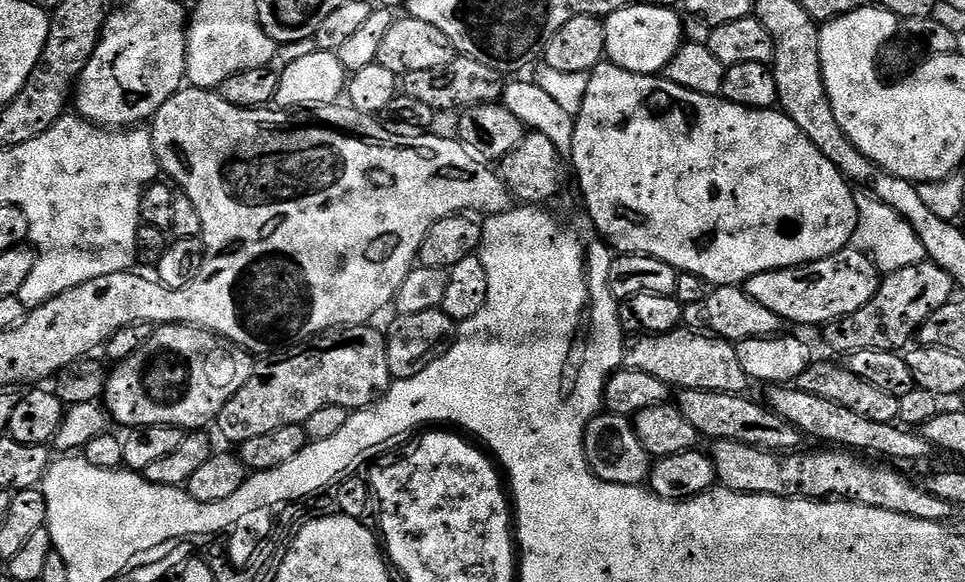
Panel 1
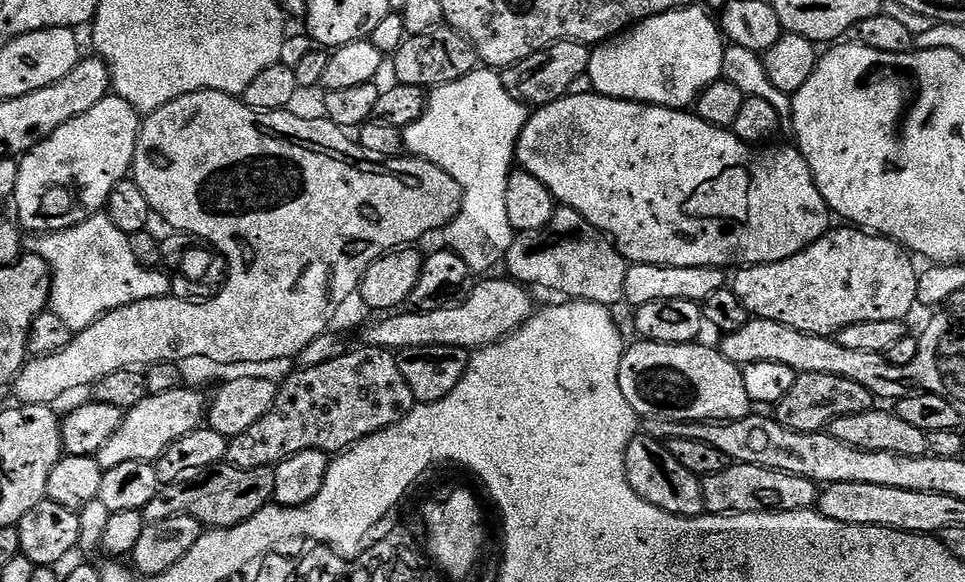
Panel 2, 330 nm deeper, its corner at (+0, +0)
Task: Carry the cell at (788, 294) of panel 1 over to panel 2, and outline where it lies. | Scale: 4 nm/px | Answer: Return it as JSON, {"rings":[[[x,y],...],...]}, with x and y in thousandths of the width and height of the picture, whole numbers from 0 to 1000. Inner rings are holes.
{"rings":[[[886,388],[870,390],[875,392],[863,390],[852,409],[848,409],[848,416],[810,450],[768,459],[760,473],[764,473],[760,481],[758,476],[756,493],[761,505],[765,505],[765,519],[773,526],[776,545],[810,553],[810,560],[819,560],[828,570],[860,579],[865,579],[877,560],[885,560],[889,553],[940,552],[945,529],[950,527],[951,498],[951,460],[945,455],[946,442],[941,428],[907,399],[896,399]]]}

